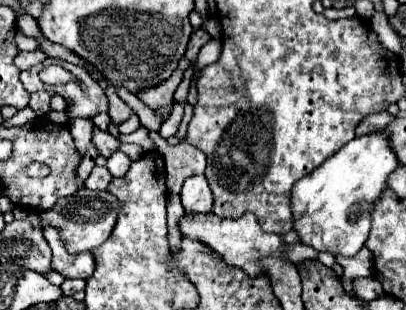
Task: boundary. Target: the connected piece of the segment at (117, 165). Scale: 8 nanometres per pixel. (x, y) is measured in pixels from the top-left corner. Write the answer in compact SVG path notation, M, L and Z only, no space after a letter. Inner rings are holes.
M116 151L116 153L112 153L108 157L108 171L114 177L124 177L128 173L130 165L132 165L132 159L126 153L122 153L122 151Z

